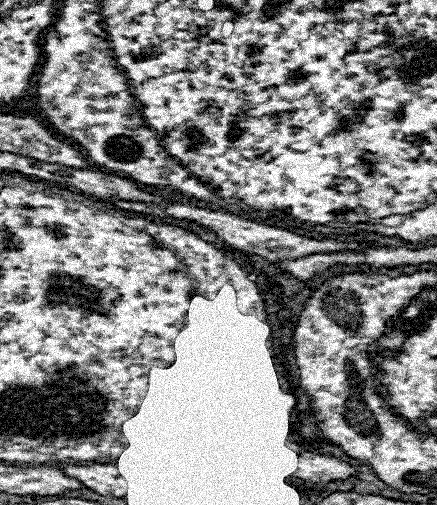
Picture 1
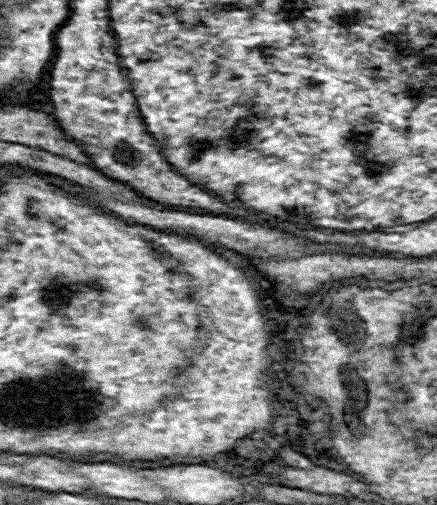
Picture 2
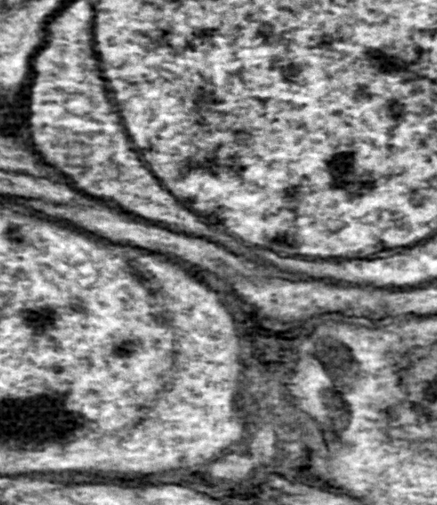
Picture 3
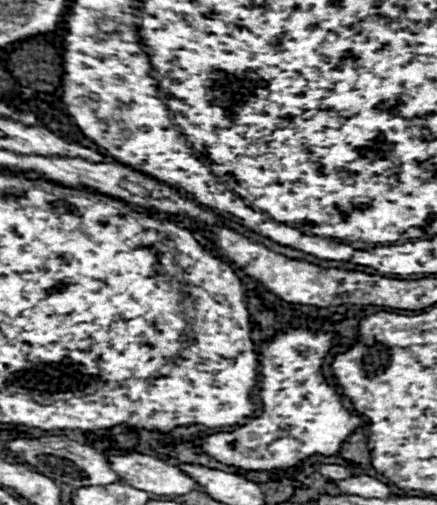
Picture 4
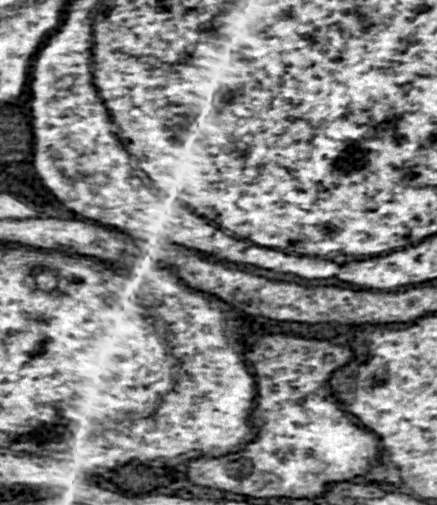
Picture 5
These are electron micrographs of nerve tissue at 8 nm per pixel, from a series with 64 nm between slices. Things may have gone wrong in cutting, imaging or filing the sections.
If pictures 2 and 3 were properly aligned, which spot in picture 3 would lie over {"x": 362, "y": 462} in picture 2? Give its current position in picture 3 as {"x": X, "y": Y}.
{"x": 341, "y": 477}

